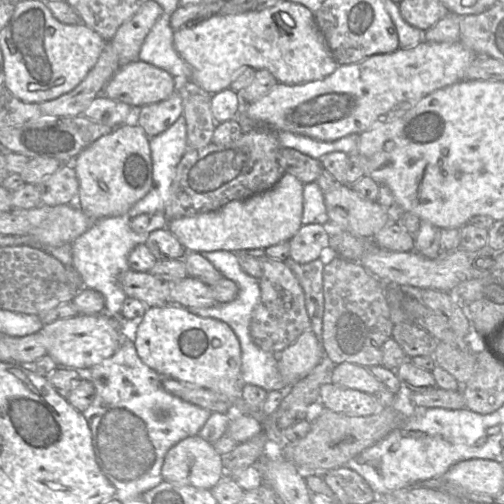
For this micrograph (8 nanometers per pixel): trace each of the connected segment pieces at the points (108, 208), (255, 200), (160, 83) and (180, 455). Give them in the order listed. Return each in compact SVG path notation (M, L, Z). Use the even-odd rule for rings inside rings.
M134 119L97 139L71 164L79 181L75 206L94 220L126 215L135 203L147 195L153 184L149 137Z
M286 173L270 190L245 200L231 201L216 211L174 219L169 222L167 229L190 252L223 250L238 253L248 249L267 249L289 242L301 228L303 190L304 184Z
M137 59L122 65L101 95L139 109L168 99L177 87L178 80L167 71Z
M199 435L187 437L168 450L161 474L163 481L210 490L224 478L224 458Z

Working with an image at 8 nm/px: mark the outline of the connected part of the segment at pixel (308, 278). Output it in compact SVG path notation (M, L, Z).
M291 258L284 261L297 277L305 294L307 313L311 321L311 330L322 343L322 329L324 317L324 264L316 259L307 264L299 264Z

